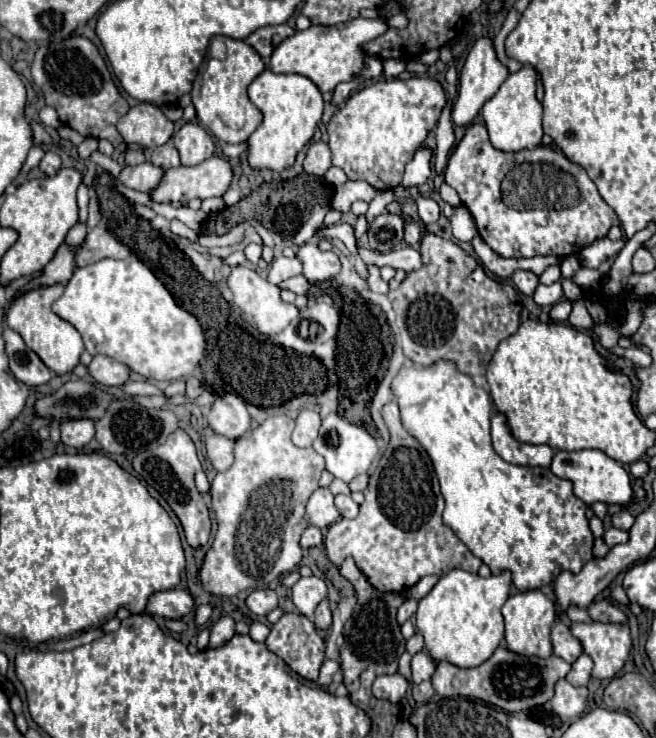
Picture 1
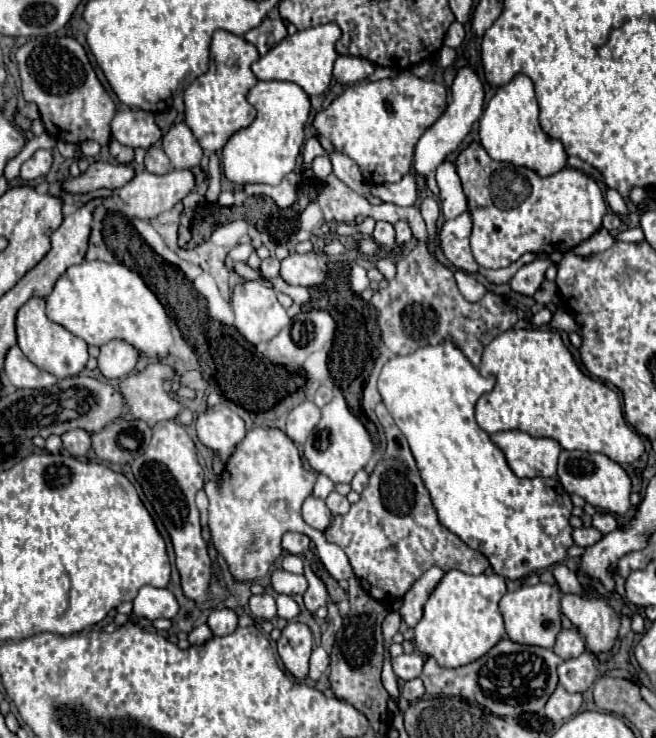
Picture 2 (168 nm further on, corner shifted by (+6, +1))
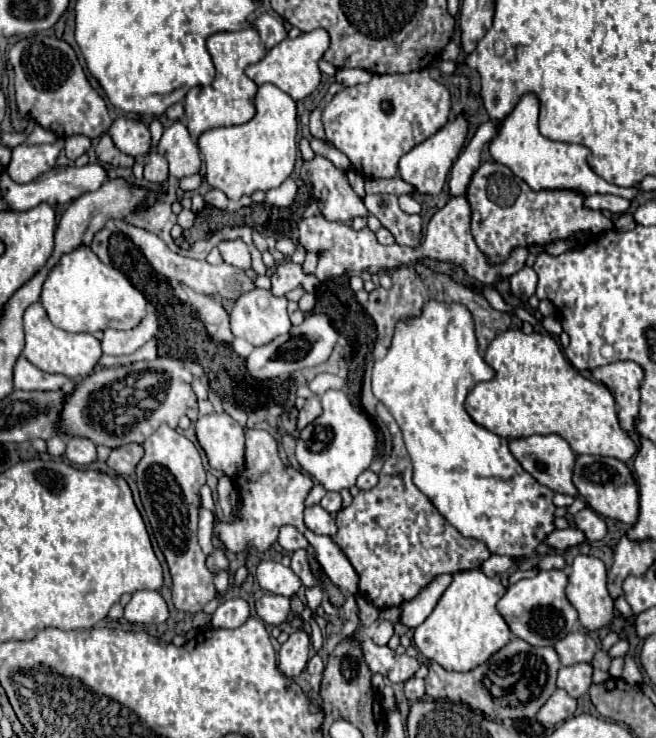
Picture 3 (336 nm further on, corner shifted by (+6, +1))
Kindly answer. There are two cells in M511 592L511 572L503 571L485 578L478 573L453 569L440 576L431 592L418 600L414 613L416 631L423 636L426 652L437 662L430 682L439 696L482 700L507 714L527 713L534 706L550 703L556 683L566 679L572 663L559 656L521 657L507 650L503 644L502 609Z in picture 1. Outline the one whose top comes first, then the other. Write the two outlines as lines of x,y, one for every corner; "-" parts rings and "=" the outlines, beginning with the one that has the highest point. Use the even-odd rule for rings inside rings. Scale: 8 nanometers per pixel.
453,569
448,574
440,576
431,592
418,600
418,608
414,613
417,618
416,631
423,636
426,652
429,652
431,658
436,662
447,661
459,668
475,668
489,660
504,641
502,609
511,592
513,592
512,574
508,571
485,578
478,573
473,574
465,570
=
502,644
489,660
475,668
459,668
447,661
438,661
432,676
433,689
442,698
463,697
482,700
486,704
503,709
507,714
527,713
534,706
547,706
554,696
554,687
559,680
566,679
572,663
551,655
547,658
536,656
521,657
507,650

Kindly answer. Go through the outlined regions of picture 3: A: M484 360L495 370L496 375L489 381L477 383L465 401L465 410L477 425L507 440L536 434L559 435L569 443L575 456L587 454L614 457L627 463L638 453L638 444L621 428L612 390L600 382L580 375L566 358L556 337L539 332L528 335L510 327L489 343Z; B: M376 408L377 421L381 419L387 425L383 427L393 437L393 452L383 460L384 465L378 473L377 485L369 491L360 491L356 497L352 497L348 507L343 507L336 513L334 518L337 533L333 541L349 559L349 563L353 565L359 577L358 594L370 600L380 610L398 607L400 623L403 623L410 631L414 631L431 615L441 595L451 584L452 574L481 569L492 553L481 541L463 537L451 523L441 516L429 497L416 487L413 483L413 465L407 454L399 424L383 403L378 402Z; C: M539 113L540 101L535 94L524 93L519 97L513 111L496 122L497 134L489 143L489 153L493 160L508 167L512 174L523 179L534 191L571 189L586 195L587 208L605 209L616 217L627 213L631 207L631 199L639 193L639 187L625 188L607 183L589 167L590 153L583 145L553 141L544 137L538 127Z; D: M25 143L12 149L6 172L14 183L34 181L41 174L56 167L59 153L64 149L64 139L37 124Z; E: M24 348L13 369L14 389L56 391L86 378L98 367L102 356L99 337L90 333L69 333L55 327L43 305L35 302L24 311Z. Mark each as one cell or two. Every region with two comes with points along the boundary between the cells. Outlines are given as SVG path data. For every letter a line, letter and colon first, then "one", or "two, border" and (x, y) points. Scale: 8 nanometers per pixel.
A: one
B: two, border (451, 574), (448, 572), (438, 574), (413, 598), (409, 598), (397, 606)
C: two, border (586, 196), (595, 193), (612, 193), (630, 200)
D: two, border (58, 138), (50, 143), (24, 143)
E: two, border (22, 353), (29, 361), (42, 370), (63, 374), (72, 381)

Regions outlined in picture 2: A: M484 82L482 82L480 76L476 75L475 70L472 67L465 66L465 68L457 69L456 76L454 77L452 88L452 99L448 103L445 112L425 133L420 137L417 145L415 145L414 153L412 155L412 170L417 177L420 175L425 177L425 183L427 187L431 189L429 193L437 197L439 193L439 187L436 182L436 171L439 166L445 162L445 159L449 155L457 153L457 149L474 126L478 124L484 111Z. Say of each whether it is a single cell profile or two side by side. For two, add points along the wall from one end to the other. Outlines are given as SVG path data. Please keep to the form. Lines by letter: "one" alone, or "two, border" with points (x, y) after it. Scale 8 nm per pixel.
A: one

